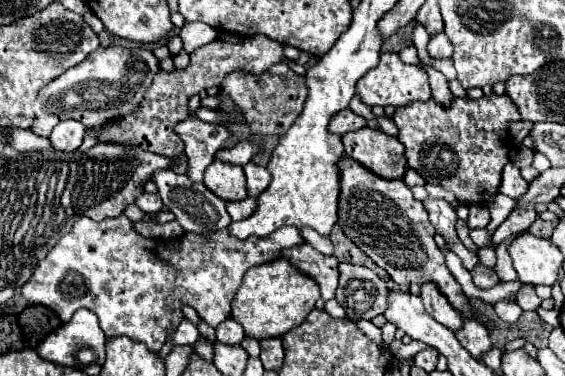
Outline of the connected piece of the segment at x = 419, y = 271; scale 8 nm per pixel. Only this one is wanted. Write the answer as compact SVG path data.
M345 157L339 163L341 169L341 197L339 197L339 227L343 233L367 253L379 267L383 267L397 285L409 283L435 283L447 297L453 309L465 319L477 319L483 325L493 325L487 317L479 315L465 297L461 285L455 281L445 265L445 255L433 241L435 229L427 221L427 211L417 201L411 189L403 181L383 181L373 173L365 173L363 165Z

